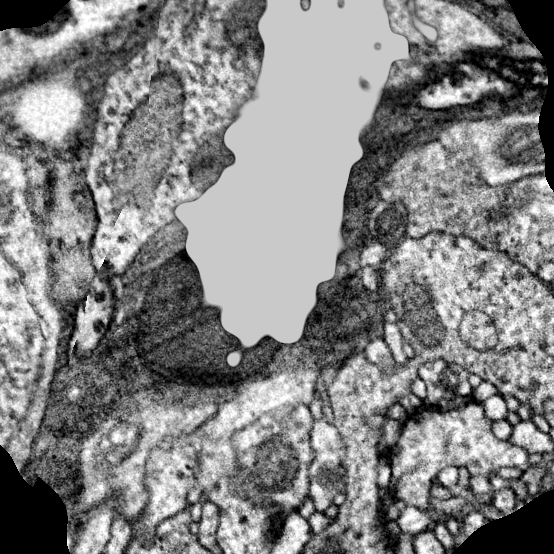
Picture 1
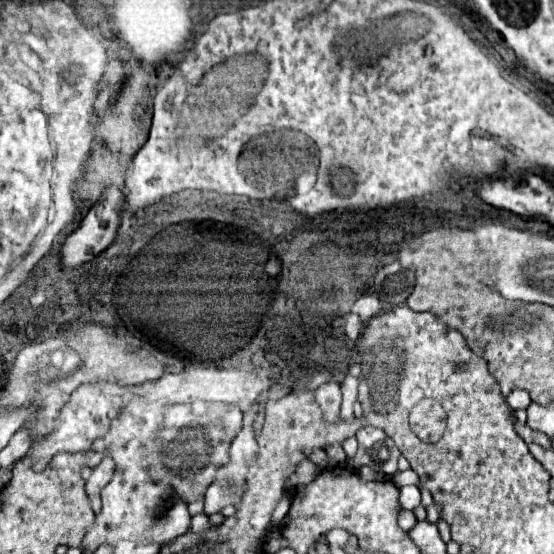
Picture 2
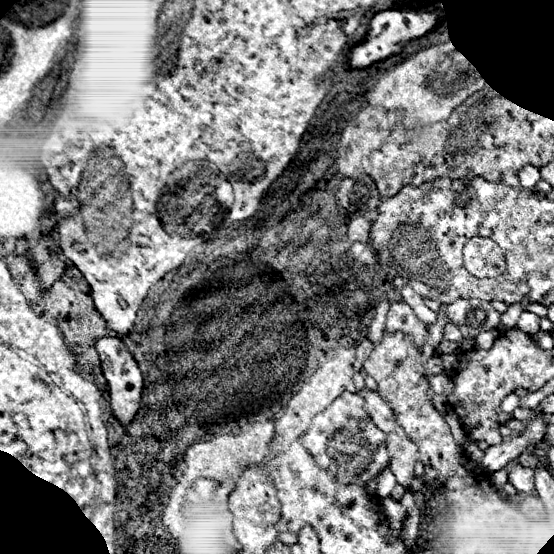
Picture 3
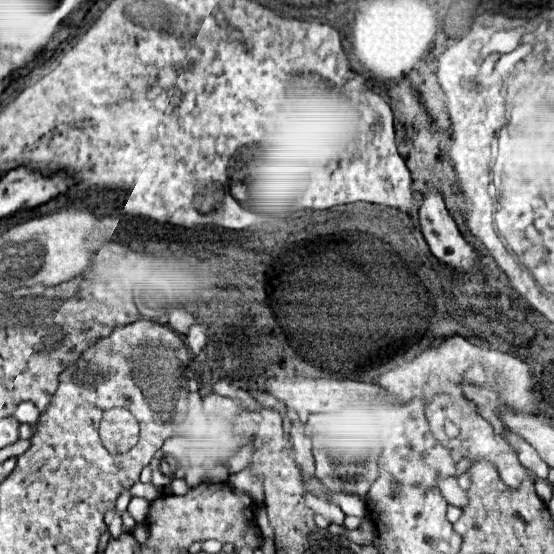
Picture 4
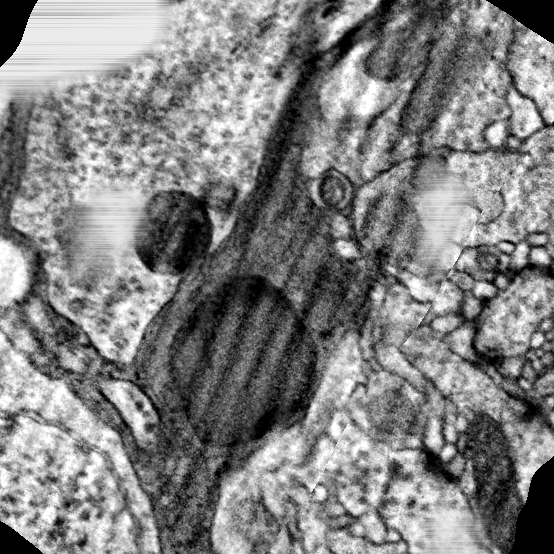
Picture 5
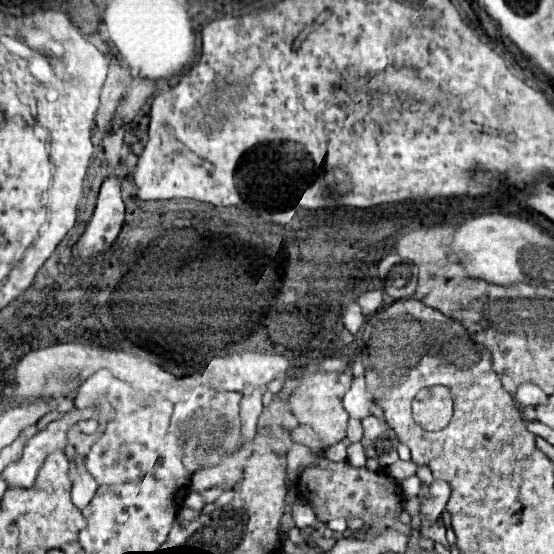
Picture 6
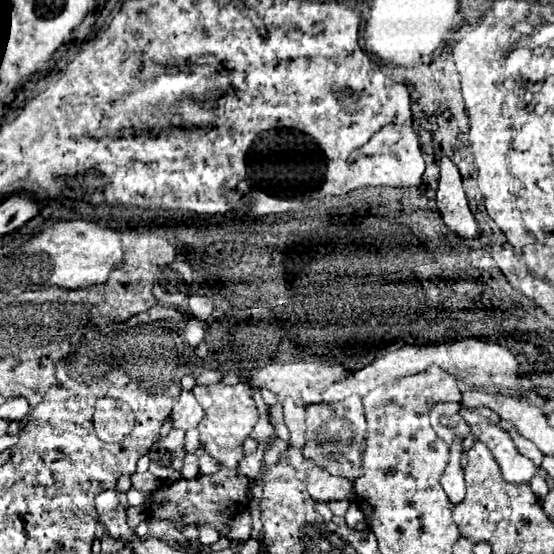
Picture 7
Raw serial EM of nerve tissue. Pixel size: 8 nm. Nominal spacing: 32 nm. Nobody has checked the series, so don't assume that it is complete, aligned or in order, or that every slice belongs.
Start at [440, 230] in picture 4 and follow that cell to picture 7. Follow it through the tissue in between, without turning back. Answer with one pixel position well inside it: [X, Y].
[452, 204]

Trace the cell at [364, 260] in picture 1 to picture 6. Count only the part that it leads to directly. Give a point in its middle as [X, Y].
[371, 301]

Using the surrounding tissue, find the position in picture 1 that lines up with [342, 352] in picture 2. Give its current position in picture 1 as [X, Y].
[370, 306]

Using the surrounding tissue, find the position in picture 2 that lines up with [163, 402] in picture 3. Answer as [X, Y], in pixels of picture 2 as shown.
[108, 274]

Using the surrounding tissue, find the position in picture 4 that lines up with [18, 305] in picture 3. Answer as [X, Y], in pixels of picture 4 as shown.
[461, 113]

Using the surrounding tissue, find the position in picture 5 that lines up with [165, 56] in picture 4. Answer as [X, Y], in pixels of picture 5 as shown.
[143, 84]

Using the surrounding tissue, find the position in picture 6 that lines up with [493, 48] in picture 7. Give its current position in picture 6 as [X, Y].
[68, 60]

